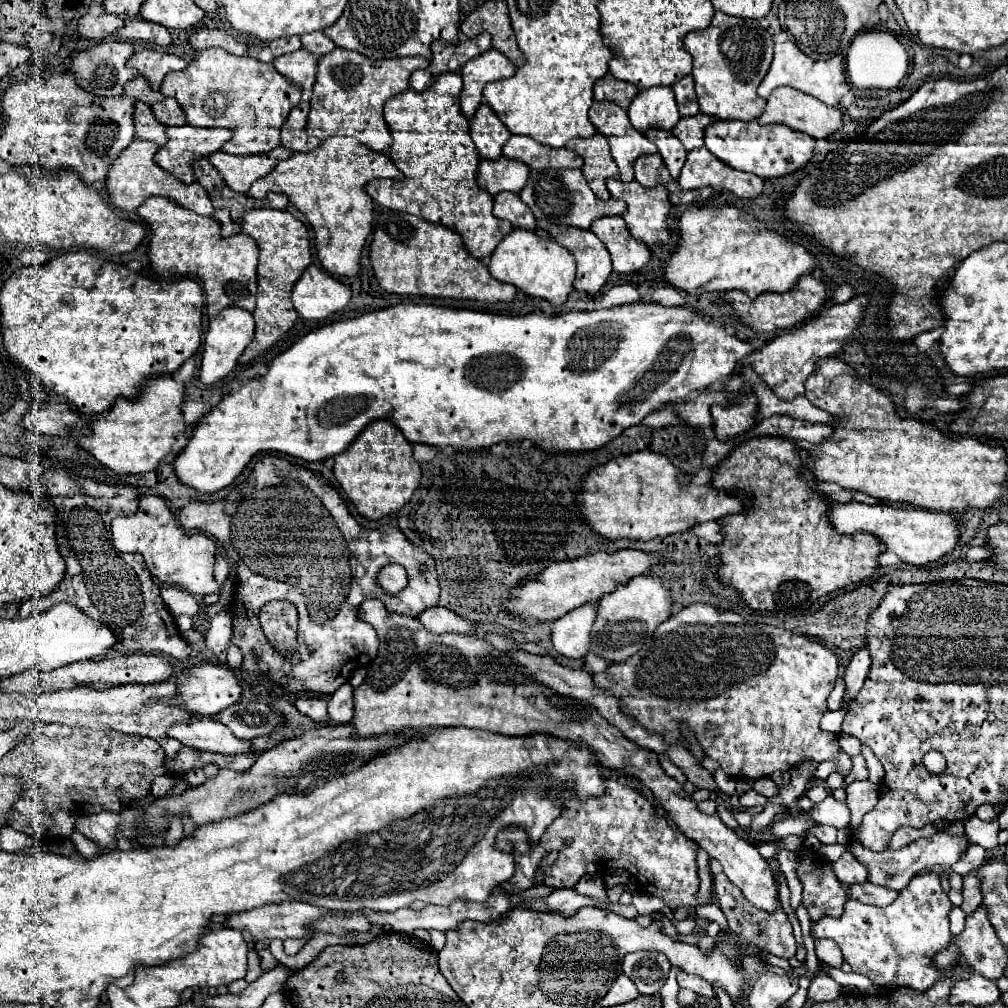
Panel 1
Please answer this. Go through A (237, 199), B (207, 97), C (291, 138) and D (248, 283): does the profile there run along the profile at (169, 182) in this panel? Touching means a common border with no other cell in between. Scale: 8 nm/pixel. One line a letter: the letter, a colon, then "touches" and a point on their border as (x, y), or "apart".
A: touches (208, 195)
B: apart
C: apart
D: touches (175, 202)

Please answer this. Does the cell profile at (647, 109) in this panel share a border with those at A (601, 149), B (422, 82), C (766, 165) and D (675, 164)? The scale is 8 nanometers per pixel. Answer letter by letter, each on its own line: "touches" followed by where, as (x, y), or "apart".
A: apart
B: apart
C: apart
D: touches (658, 128)

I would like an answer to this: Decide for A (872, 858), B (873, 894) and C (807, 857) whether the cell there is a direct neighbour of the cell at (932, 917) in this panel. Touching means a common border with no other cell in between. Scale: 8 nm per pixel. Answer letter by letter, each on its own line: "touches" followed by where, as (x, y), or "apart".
A: touches (912, 878)
B: touches (873, 904)
C: touches (831, 916)

